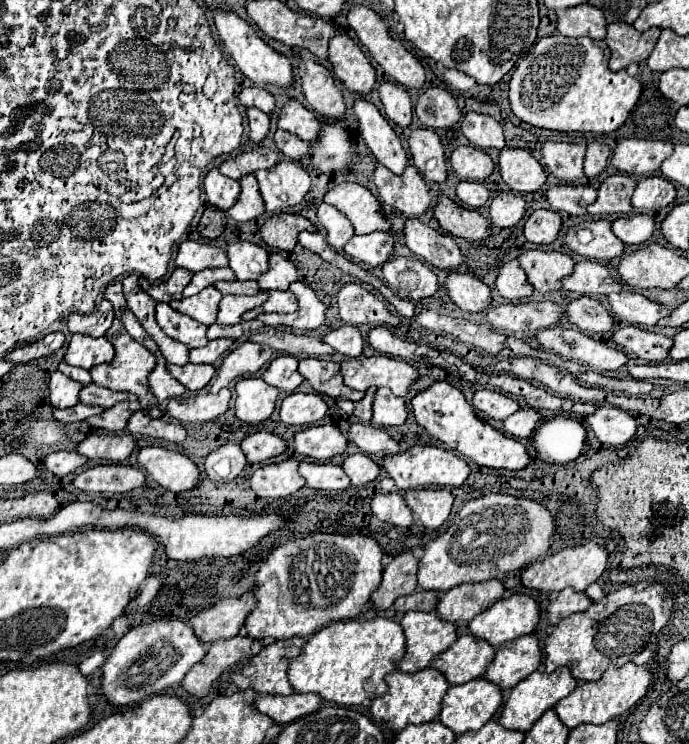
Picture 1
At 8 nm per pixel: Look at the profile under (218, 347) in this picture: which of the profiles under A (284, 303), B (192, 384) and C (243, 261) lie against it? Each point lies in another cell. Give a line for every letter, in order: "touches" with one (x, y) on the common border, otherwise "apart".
A: apart
B: touches (200, 363)
C: apart

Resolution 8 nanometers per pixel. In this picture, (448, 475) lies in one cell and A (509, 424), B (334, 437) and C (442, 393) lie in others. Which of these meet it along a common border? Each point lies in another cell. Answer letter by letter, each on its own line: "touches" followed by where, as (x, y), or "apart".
A: apart
B: apart
C: touches (458, 454)

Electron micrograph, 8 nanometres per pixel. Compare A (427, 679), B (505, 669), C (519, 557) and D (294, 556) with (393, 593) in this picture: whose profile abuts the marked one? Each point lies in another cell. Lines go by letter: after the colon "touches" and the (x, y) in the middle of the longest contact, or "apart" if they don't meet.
A: apart
B: apart
C: touches (415, 574)
D: touches (376, 588)

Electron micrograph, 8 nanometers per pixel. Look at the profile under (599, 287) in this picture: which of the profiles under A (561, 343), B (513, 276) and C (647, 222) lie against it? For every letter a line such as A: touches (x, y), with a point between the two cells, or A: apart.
A: apart
B: apart
C: apart

